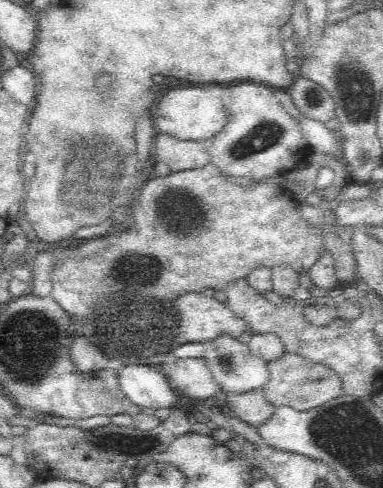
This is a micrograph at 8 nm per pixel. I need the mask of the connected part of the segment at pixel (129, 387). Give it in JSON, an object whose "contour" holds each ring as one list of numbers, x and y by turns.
{"contour":[[145,365,125,367,119,375,119,385,123,395,142,409,173,408,179,401,167,376]]}

